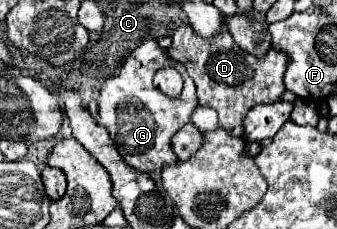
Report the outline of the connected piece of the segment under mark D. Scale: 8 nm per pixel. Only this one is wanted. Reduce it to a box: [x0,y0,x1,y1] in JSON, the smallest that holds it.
[167,25,287,135]

